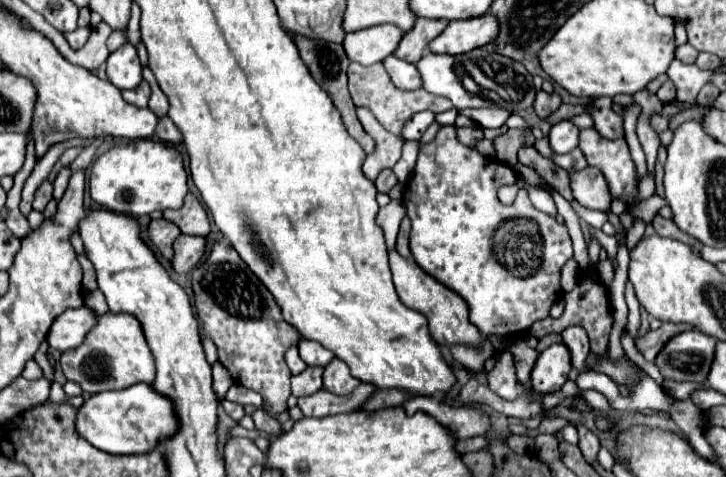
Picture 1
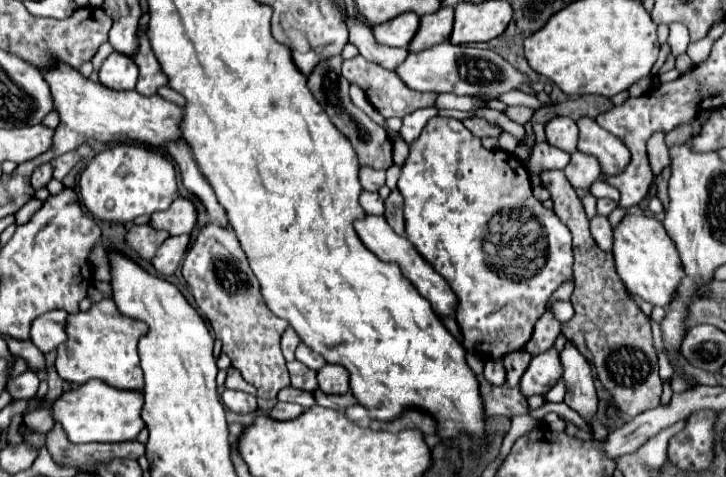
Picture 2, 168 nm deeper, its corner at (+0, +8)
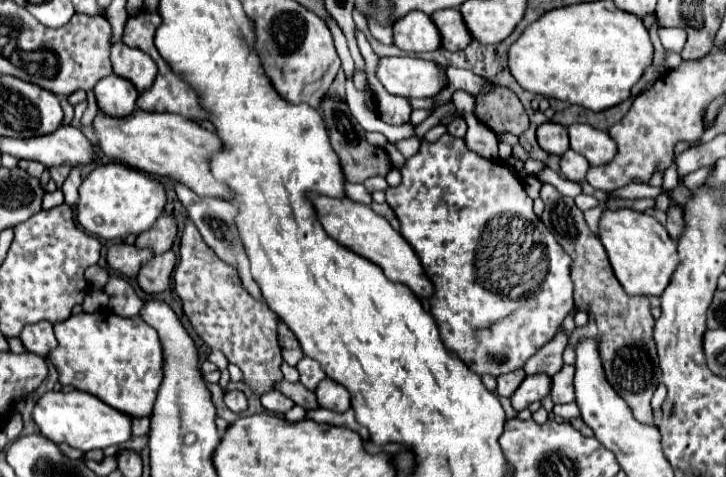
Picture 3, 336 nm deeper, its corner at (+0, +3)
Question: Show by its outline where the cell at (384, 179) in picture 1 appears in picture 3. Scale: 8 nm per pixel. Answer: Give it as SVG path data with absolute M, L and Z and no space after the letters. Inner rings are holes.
M326 94L320 100L318 110L322 112L322 118L324 118L326 126L330 128L330 142L332 142L334 152L340 156L340 162L342 162L342 168L344 168L344 176L346 176L348 182L356 184L356 182L364 182L370 176L386 176L390 172L392 162L390 162L388 152L384 148L378 148L378 146L368 144L366 130L352 116L350 106L344 100L340 100L336 94L334 96L328 96Z

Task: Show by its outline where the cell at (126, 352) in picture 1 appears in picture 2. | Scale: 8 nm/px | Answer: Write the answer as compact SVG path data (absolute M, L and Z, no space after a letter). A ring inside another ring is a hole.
M104 299L94 303L86 313L68 315L66 333L68 339L56 349L56 371L64 381L82 385L90 379L100 379L114 389L142 391L144 379L138 357L138 341L148 333L148 325L144 321L122 315L114 299Z

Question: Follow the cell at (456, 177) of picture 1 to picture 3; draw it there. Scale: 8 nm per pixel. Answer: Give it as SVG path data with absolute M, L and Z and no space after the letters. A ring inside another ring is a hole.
M446 132L436 142L422 140L420 150L412 158L406 160L406 164L400 168L400 174L402 174L400 186L386 190L386 202L392 206L392 210L396 212L398 220L400 220L400 234L410 242L410 246L414 248L414 252L418 254L418 258L424 266L426 276L434 282L436 292L430 300L430 308L432 308L432 316L440 328L440 338L442 338L444 346L448 350L456 352L466 362L466 366L472 372L476 372L478 376L482 376L482 374L500 376L500 374L512 372L516 368L522 368L532 354L536 354L548 340L554 338L562 320L574 308L574 300L572 300L574 284L570 278L572 258L568 256L568 252L564 252L564 248L560 248L560 244L556 242L552 232L548 232L544 222L534 214L532 198L526 194L522 180L510 170L510 166L504 160L488 160L488 158L478 156L476 152L472 152L466 146L466 142L462 138L456 138Z

